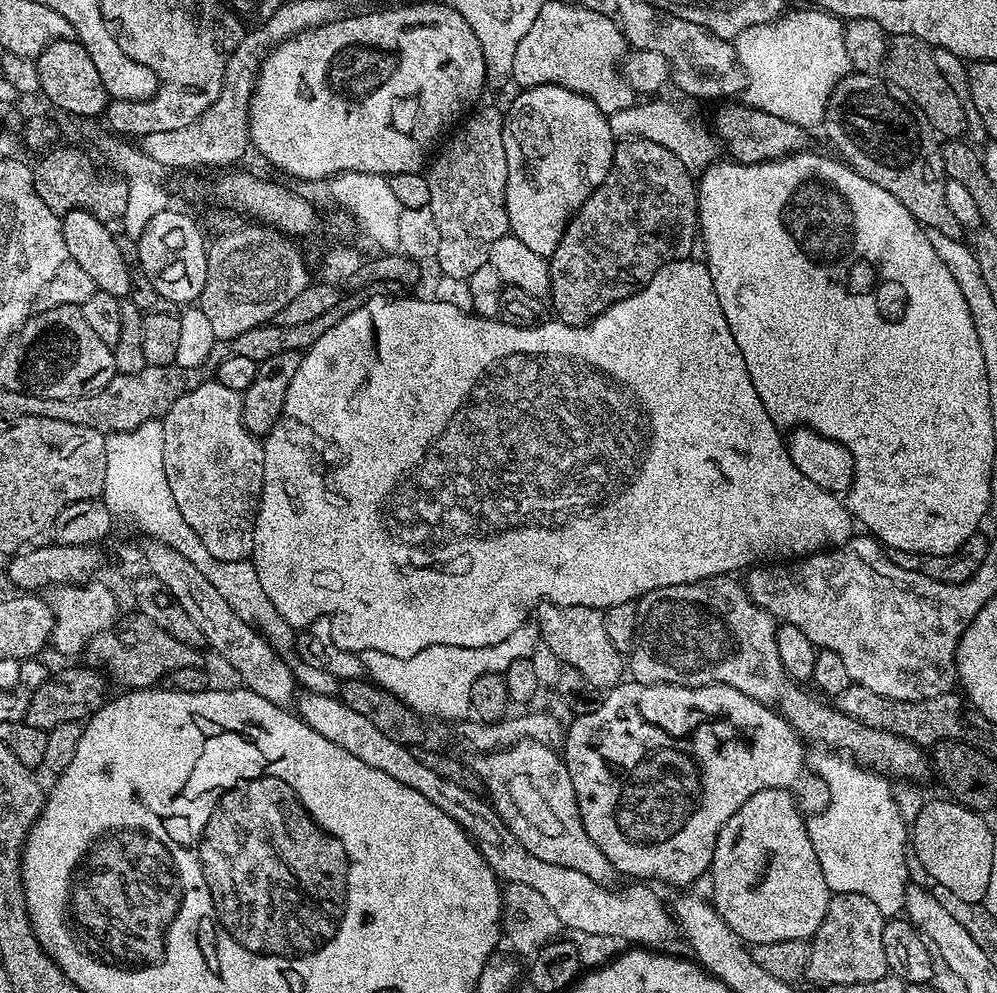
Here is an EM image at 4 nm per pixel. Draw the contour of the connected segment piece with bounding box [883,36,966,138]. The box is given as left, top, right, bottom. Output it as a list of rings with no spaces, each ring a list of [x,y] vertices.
[[[893,36],[888,42],[888,55],[883,65],[886,79],[892,87],[898,90],[906,90],[906,94],[922,110],[922,114],[928,120],[933,132],[940,138],[960,138],[966,133],[965,111],[962,110],[961,103],[958,102],[957,95],[950,87],[946,86],[946,81],[942,78],[941,71],[938,70],[937,63],[934,62],[933,49],[920,40],[917,36]]]

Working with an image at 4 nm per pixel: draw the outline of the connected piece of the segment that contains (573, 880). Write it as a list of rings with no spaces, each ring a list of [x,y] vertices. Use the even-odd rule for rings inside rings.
[[[307,690],[301,691],[294,701],[295,715],[306,721],[315,732],[322,734],[330,742],[342,746],[354,758],[362,758],[366,766],[374,766],[374,770],[382,770],[382,774],[390,774],[402,786],[410,786],[418,796],[427,798],[431,804],[438,806],[442,814],[454,818],[458,826],[474,842],[474,846],[482,854],[482,858],[494,870],[501,881],[508,884],[530,886],[558,914],[561,925],[565,929],[573,928],[584,936],[613,936],[622,938],[632,946],[660,946],[667,940],[678,936],[678,925],[666,904],[663,904],[649,885],[644,882],[632,882],[629,888],[621,892],[612,892],[611,887],[586,878],[578,870],[570,870],[566,866],[554,866],[554,862],[542,862],[535,854],[530,854],[514,834],[500,821],[500,815],[492,809],[491,803],[483,795],[462,790],[455,782],[446,782],[434,770],[429,770],[424,763],[418,762],[416,752],[407,744],[394,742],[394,738],[386,738],[370,718],[362,718],[355,710],[350,710],[340,701],[339,695],[327,696]]]

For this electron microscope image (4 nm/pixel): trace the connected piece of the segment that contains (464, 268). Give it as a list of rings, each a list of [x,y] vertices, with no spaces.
[[[479,108],[459,125],[461,128],[453,134],[444,153],[426,172],[430,182],[427,207],[434,214],[434,222],[438,222],[440,239],[435,263],[440,264],[450,279],[460,282],[467,281],[478,266],[487,264],[490,246],[494,246],[498,238],[509,235],[506,214],[508,163],[504,145],[506,116],[501,109],[499,112],[496,108]]]

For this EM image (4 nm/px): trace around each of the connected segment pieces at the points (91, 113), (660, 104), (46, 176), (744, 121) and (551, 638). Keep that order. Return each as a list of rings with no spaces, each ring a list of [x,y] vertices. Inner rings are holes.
[[[73,38],[50,42],[50,46],[35,57],[35,61],[40,92],[54,107],[79,118],[100,118],[105,115],[110,103],[108,91],[106,86],[102,86],[102,78],[79,40]]]
[[[652,98],[649,104],[638,102],[626,110],[618,110],[608,116],[608,125],[616,138],[646,138],[650,142],[658,142],[658,146],[666,146],[693,174],[703,173],[709,164],[717,159],[716,148],[718,140],[711,131],[708,132],[702,125],[696,124],[692,116],[687,116],[676,104],[667,104],[664,100]]]
[[[52,146],[39,158],[40,161],[32,168],[34,190],[54,214],[63,217],[70,210],[81,208],[94,218],[105,222],[119,221],[126,214],[126,198],[128,197],[128,183],[115,175],[103,176],[96,169],[96,164],[80,148],[58,148]]]
[[[724,102],[716,112],[715,135],[719,143],[728,147],[733,161],[742,164],[765,164],[768,160],[781,160],[809,147],[809,129],[802,124],[778,118],[778,114],[766,114],[766,110],[753,108],[747,102]]]
[[[547,602],[536,605],[534,619],[540,628],[543,644],[558,654],[561,664],[578,670],[582,678],[597,690],[611,690],[621,683],[626,672],[626,660],[621,652],[614,650],[606,636],[604,612],[590,606],[562,606]]]

